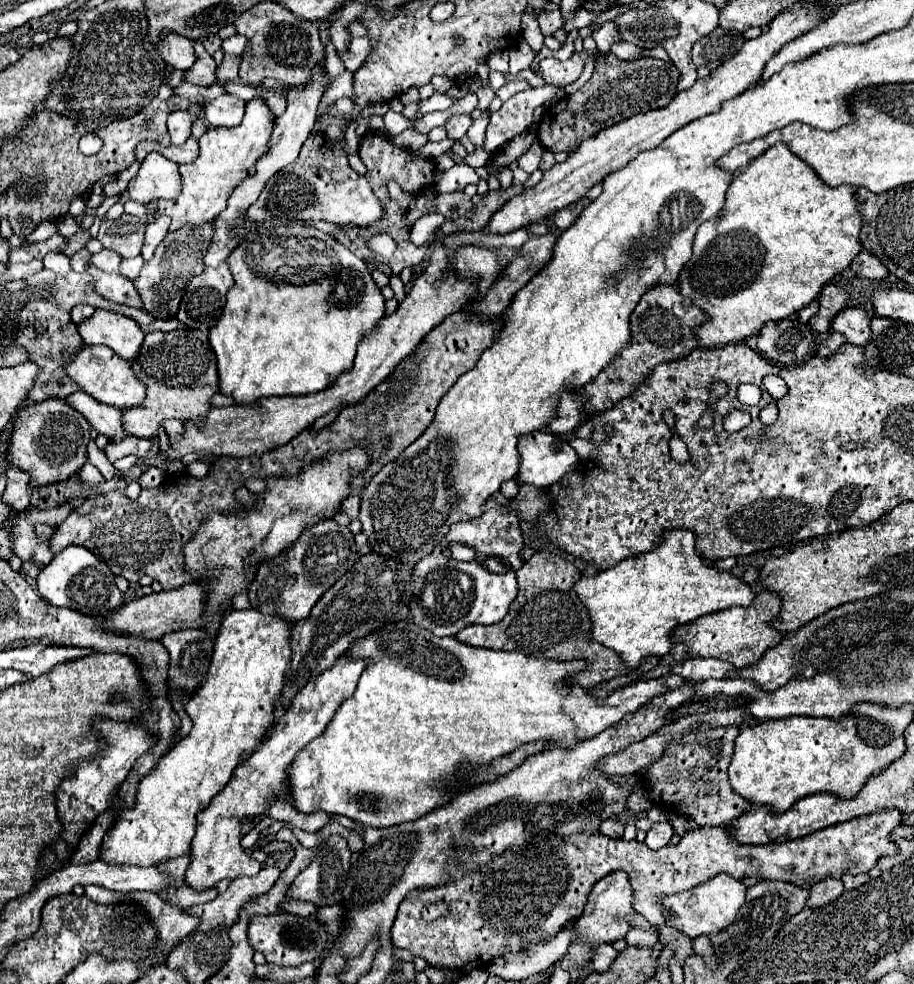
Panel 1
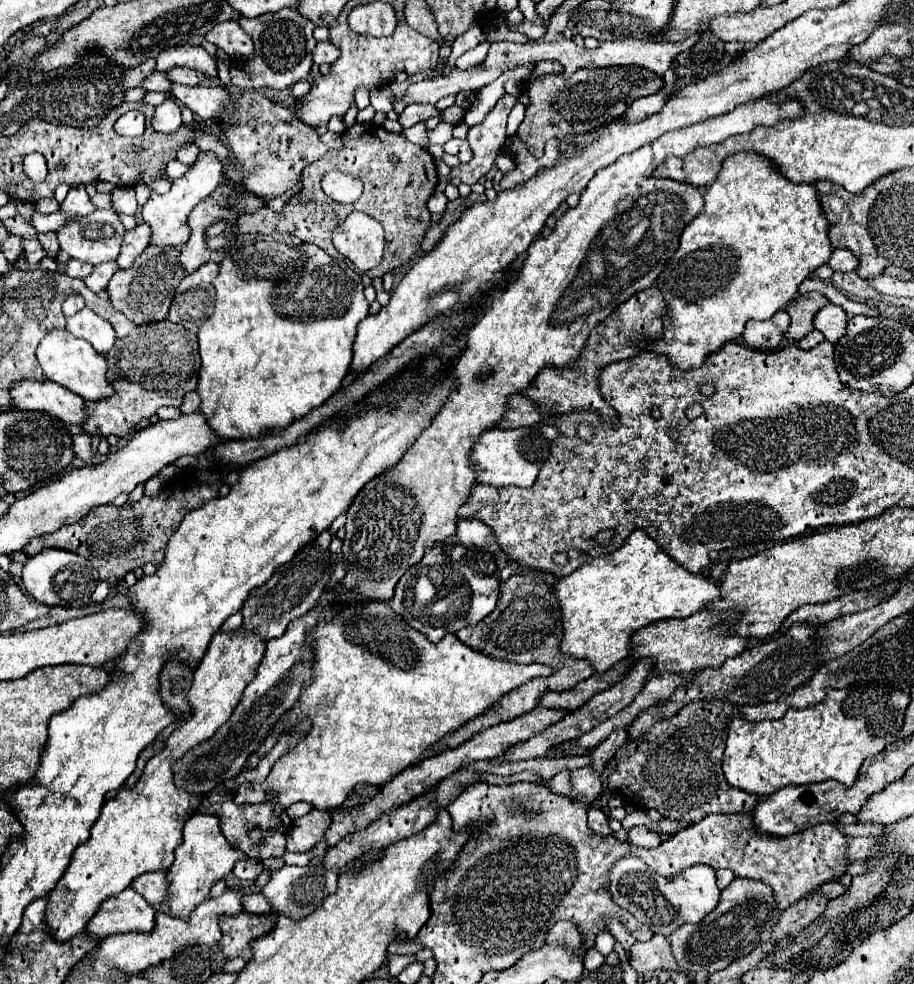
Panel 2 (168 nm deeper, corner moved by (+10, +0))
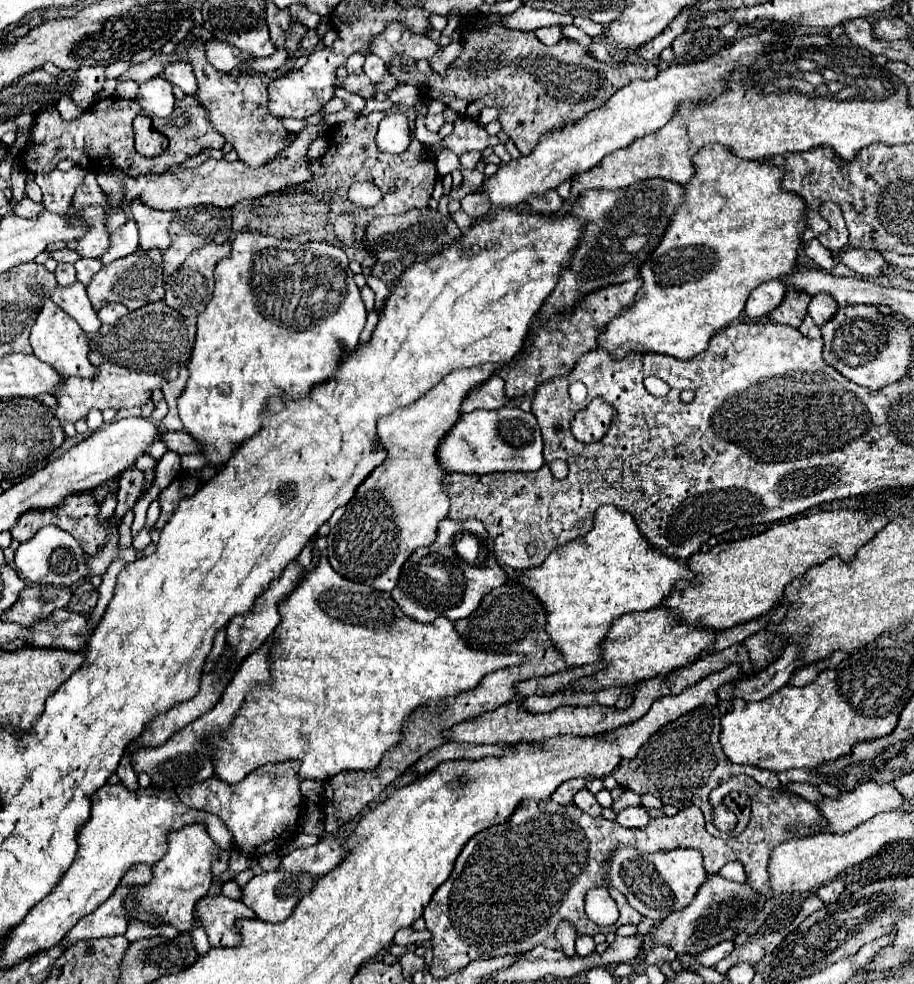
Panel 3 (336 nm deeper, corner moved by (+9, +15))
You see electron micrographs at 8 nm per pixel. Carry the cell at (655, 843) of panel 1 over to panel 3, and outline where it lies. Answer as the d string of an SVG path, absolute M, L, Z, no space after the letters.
M635 806L635 808L625 808L625 810L621 810L615 820L617 820L621 826L625 826L625 828L641 828L643 824L647 824L649 814L647 814L647 810L645 810L643 806Z

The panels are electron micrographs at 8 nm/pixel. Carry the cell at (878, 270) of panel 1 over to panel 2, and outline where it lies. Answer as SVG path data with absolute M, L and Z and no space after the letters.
M834 249L828 265L840 273L852 273L858 269L858 259L850 249Z

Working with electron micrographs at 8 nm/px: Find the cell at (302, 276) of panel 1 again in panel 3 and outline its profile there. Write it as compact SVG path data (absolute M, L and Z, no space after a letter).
M251 230L237 232L231 256L215 268L213 298L197 316L197 338L187 364L189 380L177 398L181 422L201 446L209 466L225 464L261 428L261 412L267 398L277 394L301 396L317 382L327 380L341 358L339 342L343 340L349 350L359 344L365 316L359 288L353 282L349 260L341 248L323 242L299 244L279 240Z

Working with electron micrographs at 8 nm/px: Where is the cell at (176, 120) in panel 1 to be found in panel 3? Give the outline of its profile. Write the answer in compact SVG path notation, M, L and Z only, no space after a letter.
M153 76L151 80L139 84L139 92L135 98L141 110L151 112L159 118L169 118L175 108L175 96L171 92L171 84L161 76Z

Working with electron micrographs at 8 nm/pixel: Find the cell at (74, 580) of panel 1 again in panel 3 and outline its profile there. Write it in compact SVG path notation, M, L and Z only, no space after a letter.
M45 526L41 528L29 542L19 544L15 550L15 566L17 570L33 584L51 584L51 586L79 586L81 580L87 578L87 556L79 548L79 542L61 528Z

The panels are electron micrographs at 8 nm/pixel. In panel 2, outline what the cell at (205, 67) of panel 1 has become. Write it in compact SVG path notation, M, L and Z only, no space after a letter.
M152 73L152 75L142 83L142 87L148 89L148 91L164 91L164 93L170 93L172 81L168 79L168 75L156 75L156 73Z

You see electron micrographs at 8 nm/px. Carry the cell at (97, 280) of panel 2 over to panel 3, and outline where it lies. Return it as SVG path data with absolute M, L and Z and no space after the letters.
M87 258L77 260L73 266L75 266L75 270L77 270L77 280L79 280L81 284L85 284L85 286L91 282L93 274L101 268L99 260L87 260Z

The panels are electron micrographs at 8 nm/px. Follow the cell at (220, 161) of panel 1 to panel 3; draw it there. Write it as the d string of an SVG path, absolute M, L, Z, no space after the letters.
M131 202L129 204L131 220L139 228L139 248L141 250L153 250L159 248L161 252L169 248L171 236L167 232L169 220L173 220L175 212L163 212L147 208L143 202Z

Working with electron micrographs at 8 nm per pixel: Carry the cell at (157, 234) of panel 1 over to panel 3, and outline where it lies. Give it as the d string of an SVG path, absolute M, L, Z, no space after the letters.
M129 220L127 224L123 224L119 230L115 230L111 234L111 244L109 244L109 250L101 256L101 262L103 264L109 264L113 260L119 260L119 258L125 258L129 254L133 254L137 250L137 228L135 228L135 222Z

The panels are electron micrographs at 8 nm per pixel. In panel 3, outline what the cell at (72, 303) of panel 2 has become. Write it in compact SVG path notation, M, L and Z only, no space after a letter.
M57 264L57 270L55 270L55 278L59 284L73 284L77 278L75 278L75 268L73 264Z

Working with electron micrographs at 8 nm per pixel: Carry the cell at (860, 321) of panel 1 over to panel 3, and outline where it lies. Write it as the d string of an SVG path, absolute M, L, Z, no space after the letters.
M815 294L809 302L809 308L807 308L807 314L813 318L813 322L817 326L825 324L827 318L831 318L835 312L837 312L837 304L835 304L835 298L833 296L827 296L827 294Z

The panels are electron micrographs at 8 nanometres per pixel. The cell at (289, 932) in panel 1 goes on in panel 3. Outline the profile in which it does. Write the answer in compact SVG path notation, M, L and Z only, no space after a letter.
M205 896L197 902L195 914L209 936L211 946L235 946L241 936L235 926L239 918L255 918L255 912L247 908L241 900L231 900L225 896Z

